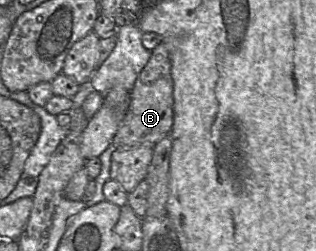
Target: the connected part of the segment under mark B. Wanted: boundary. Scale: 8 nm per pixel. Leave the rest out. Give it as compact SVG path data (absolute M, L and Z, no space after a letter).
M161 43L151 51L148 63L136 79L130 93L129 110L112 140L115 149L133 148L141 145L154 146L169 136L174 121L173 104L171 61L165 44Z

